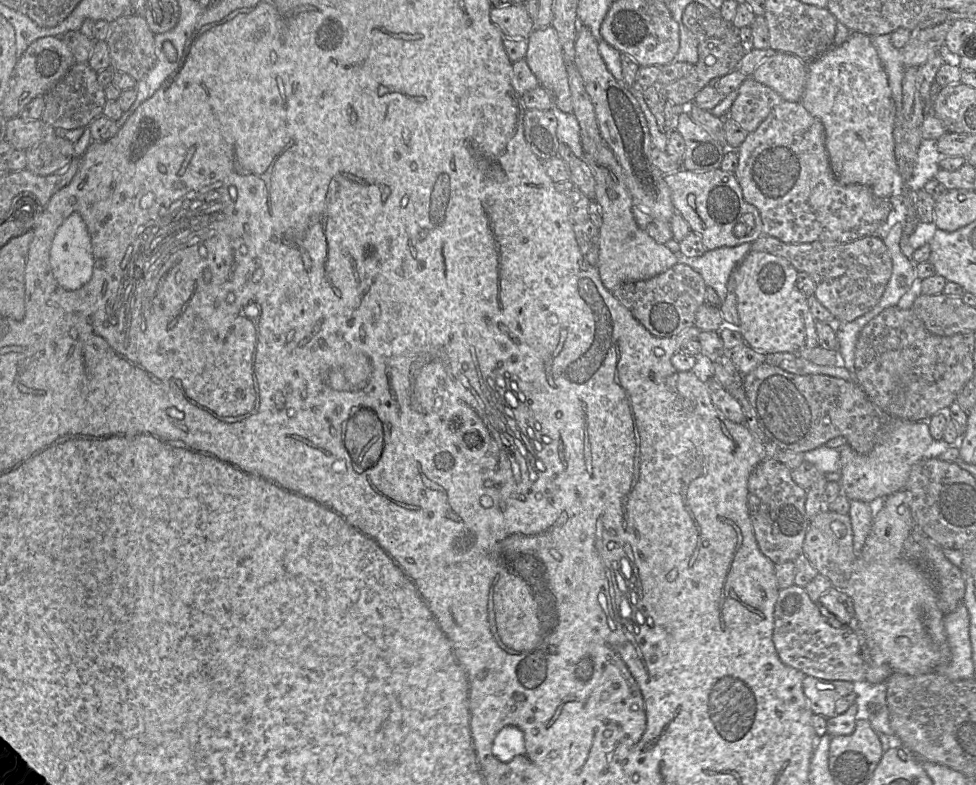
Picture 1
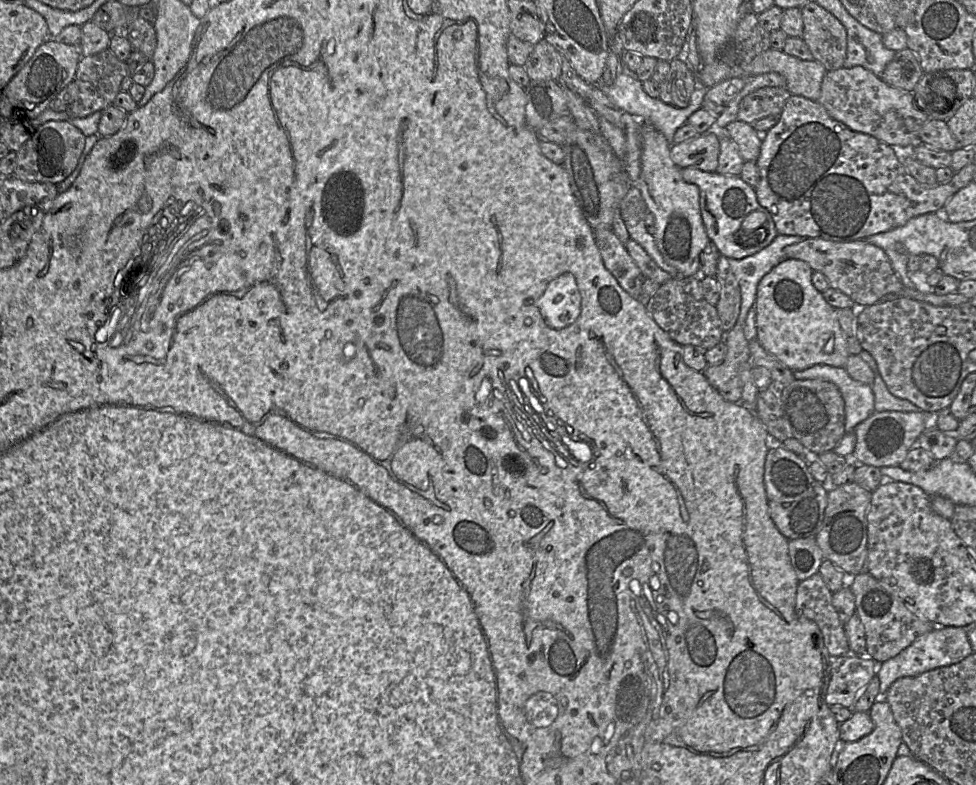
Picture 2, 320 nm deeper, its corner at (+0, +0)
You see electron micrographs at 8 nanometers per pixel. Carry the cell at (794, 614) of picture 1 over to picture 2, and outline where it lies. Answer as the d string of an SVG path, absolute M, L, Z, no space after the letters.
M819 573L799 581L796 590L796 613L811 620L819 627L824 645L832 658L845 656L850 652L843 624L832 604L833 593Z

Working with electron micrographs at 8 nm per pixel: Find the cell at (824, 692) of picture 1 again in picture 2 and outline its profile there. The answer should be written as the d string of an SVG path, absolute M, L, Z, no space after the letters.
M855 653L834 658L825 697L826 703L829 706L841 705L852 709L859 694L877 675L880 664L866 655Z

